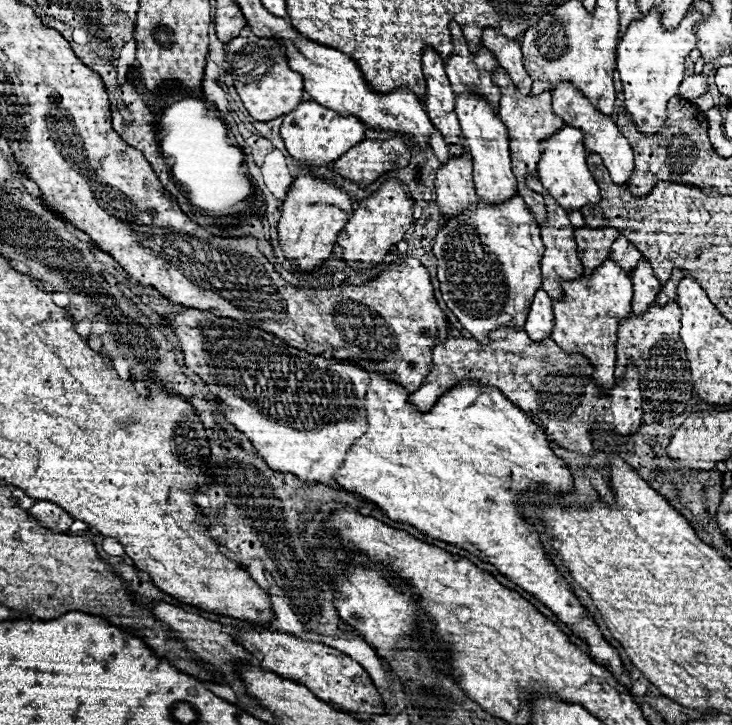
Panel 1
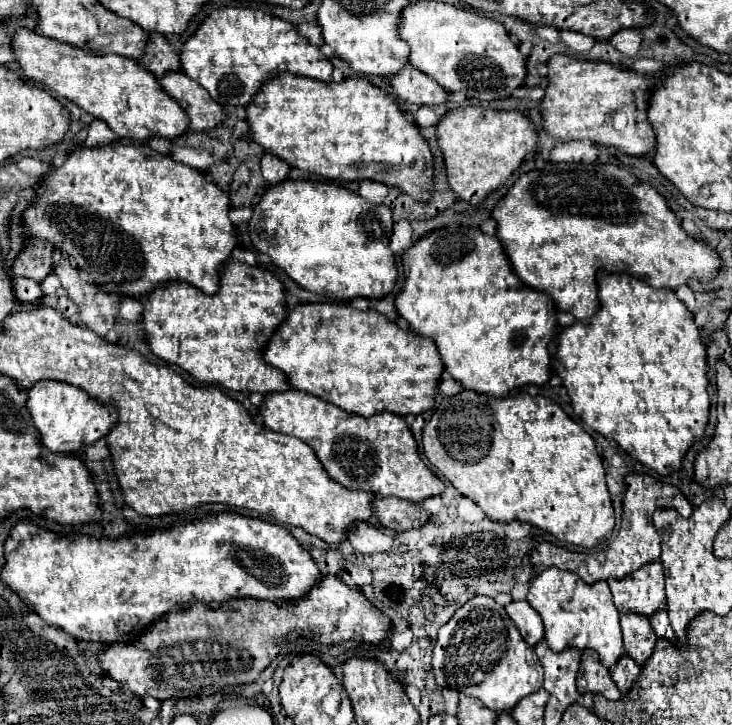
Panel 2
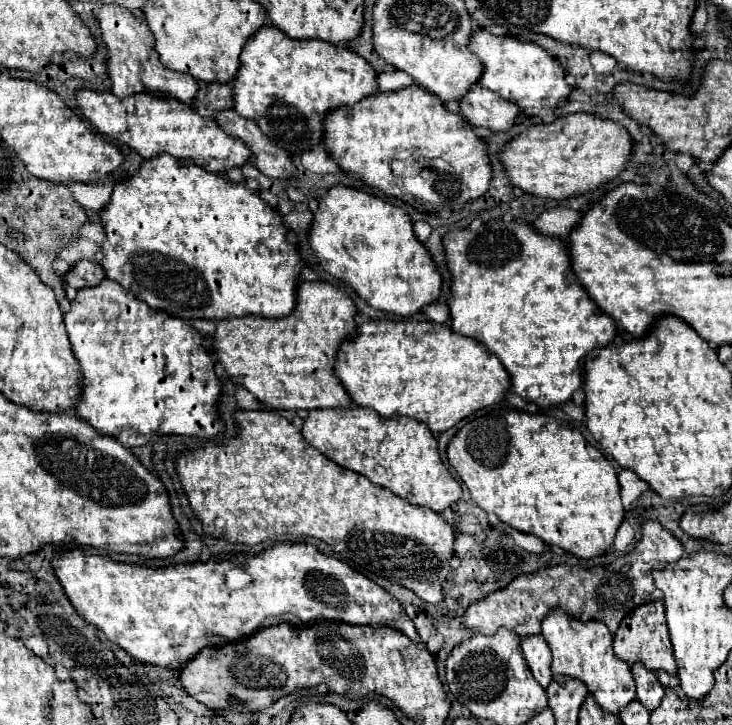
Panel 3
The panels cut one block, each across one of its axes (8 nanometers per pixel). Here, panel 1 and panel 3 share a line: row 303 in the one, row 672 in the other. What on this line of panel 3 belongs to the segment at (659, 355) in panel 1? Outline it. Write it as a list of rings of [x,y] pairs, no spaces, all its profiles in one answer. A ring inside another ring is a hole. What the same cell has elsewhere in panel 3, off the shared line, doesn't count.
[[[650,602],[644,606],[634,608],[632,614],[626,614],[626,618],[620,622],[616,634],[614,634],[614,654],[628,664],[642,662],[650,670],[666,670],[668,674],[676,674],[676,662],[672,654],[672,644],[668,638],[668,626],[664,616],[662,602]]]

